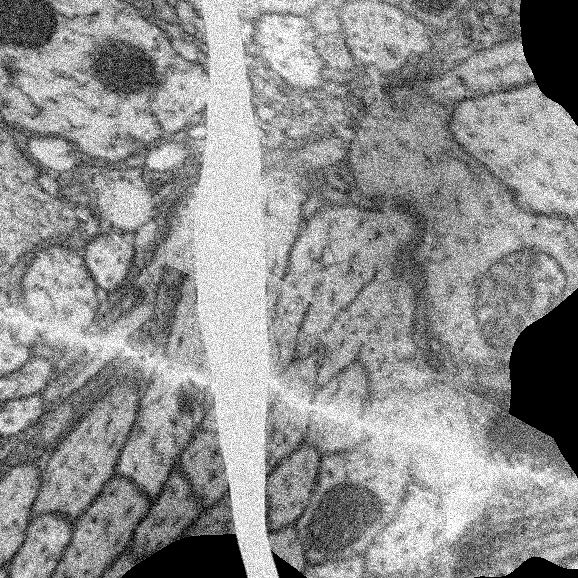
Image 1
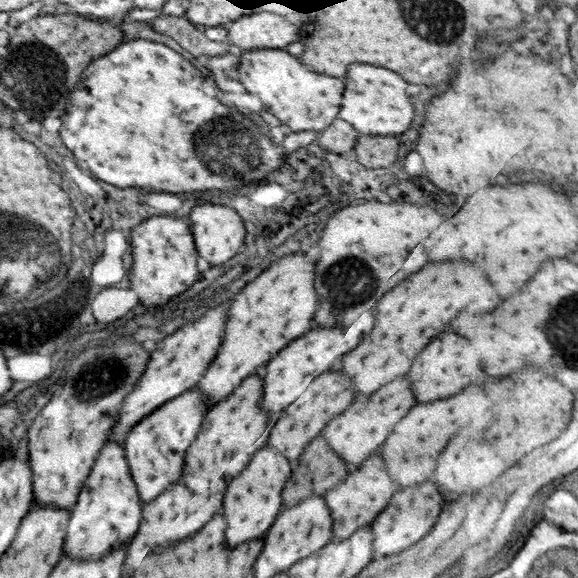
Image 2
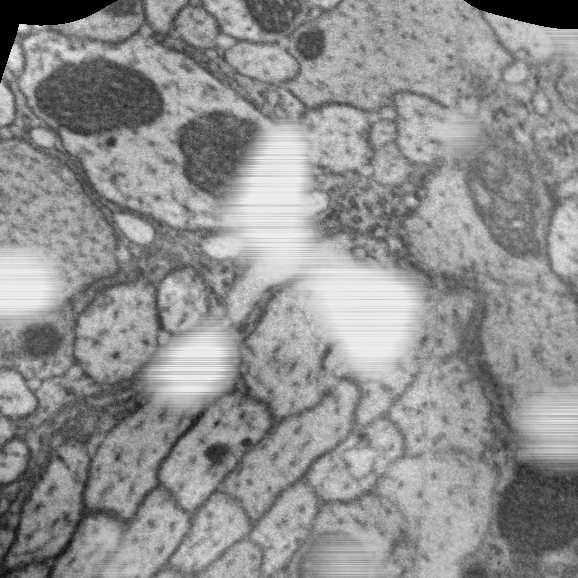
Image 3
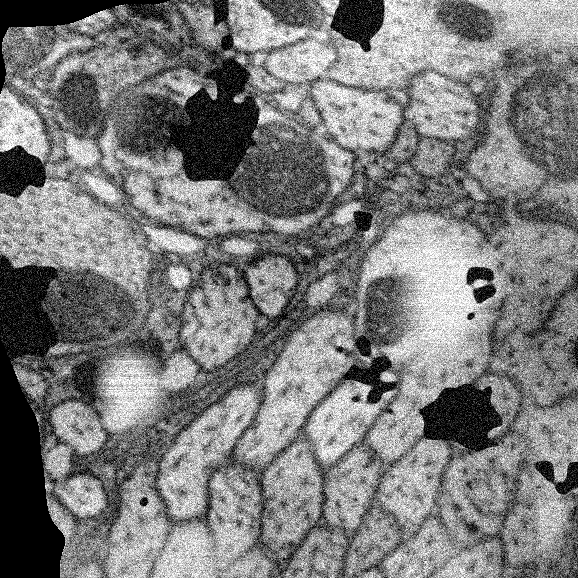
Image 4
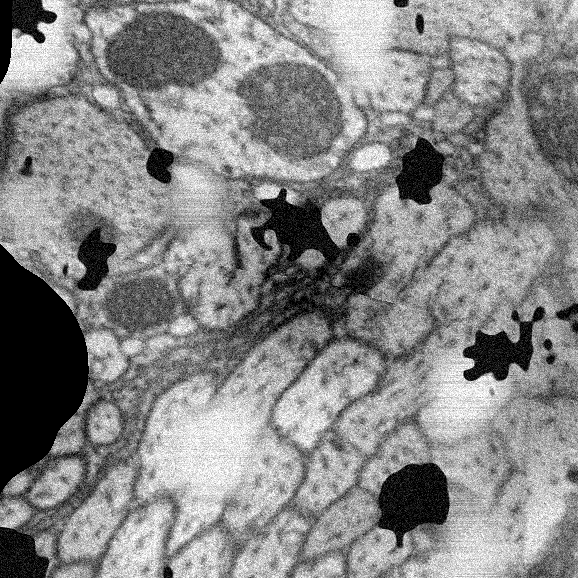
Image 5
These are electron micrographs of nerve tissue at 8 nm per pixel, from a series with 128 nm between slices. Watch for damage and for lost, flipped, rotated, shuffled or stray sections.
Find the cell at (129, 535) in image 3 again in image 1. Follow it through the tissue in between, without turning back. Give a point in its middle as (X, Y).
(101, 535)

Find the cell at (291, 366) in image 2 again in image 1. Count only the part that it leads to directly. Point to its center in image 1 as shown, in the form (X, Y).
(168, 413)

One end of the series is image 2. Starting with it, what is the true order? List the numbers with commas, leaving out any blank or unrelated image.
2, 4, 5, 3, 1

